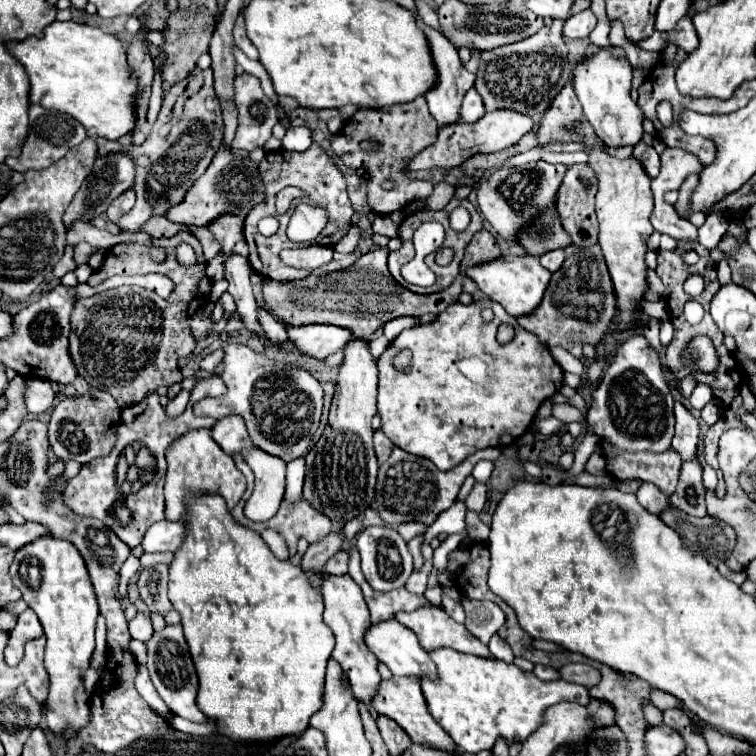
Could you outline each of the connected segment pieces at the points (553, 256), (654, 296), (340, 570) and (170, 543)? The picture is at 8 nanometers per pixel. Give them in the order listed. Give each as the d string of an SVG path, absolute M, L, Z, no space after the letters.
M550 250L550 252L546 252L546 254L540 258L540 264L542 264L544 268L548 268L550 272L556 272L556 270L562 266L562 262L564 262L564 252L562 252L562 250Z
M648 270L646 272L646 284L648 284L648 290L646 290L646 300L662 300L662 282L660 282L660 278L656 276L656 272L654 270Z
M340 550L338 554L334 554L326 564L326 572L328 574L346 574L348 572L348 552Z
M162 520L152 524L142 538L144 552L174 552L184 536L184 524Z

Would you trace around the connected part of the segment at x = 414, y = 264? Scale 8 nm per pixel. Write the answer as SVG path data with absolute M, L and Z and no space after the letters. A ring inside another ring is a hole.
M412 258L410 262L406 262L402 266L402 276L416 286L432 286L436 280L434 272L420 258Z

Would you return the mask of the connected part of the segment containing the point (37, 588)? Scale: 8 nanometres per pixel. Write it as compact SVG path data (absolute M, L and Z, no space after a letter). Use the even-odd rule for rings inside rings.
M42 536L34 544L20 548L10 564L10 578L22 592L24 602L38 614L46 634L46 670L50 674L50 694L46 700L46 724L54 734L70 724L76 732L88 722L90 698L82 678L90 666L94 650L94 626L98 602L80 552L68 540Z

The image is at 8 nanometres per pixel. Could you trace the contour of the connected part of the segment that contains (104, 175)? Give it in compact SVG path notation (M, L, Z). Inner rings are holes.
M112 152L106 156L98 156L90 176L82 182L78 194L74 196L74 200L70 202L70 206L64 212L66 228L80 216L84 220L92 220L94 216L106 212L106 208L112 204L112 200L116 200L122 192L134 188L134 178L136 178L136 168L134 168L134 160L130 160L128 152Z

